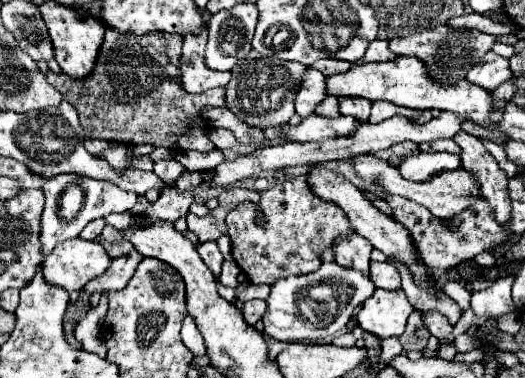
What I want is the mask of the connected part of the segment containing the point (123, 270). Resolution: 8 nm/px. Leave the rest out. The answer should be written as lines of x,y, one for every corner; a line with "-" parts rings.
132,249
128,255
114,259
112,265
110,265
110,269
108,269
102,277
90,281
84,291
86,291
88,295
94,295
94,293
116,291
118,287
122,289
122,287
128,283
128,279
134,275
136,265
138,265
142,259
144,259
144,257
142,257
138,251

